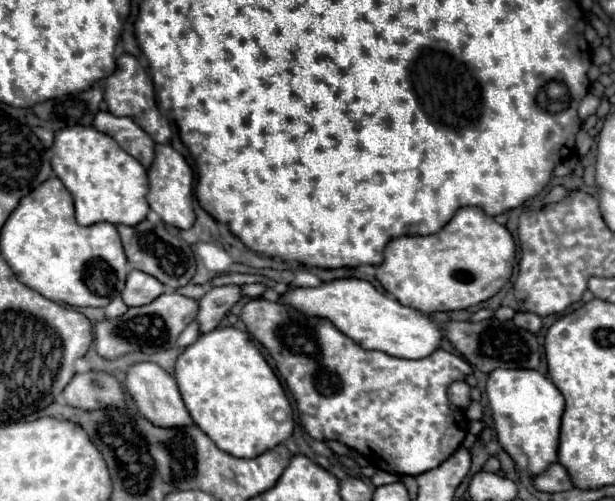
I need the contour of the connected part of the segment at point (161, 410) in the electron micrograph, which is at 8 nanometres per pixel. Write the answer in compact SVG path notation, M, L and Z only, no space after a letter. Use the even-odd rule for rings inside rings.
M152 362L134 364L128 370L128 376L126 376L126 388L132 394L140 414L146 420L150 420L154 426L182 428L182 426L192 426L194 424L188 410L186 410L186 406L184 406L184 402L182 402L182 398L180 398L176 380L166 370L162 370L158 364L152 364Z

